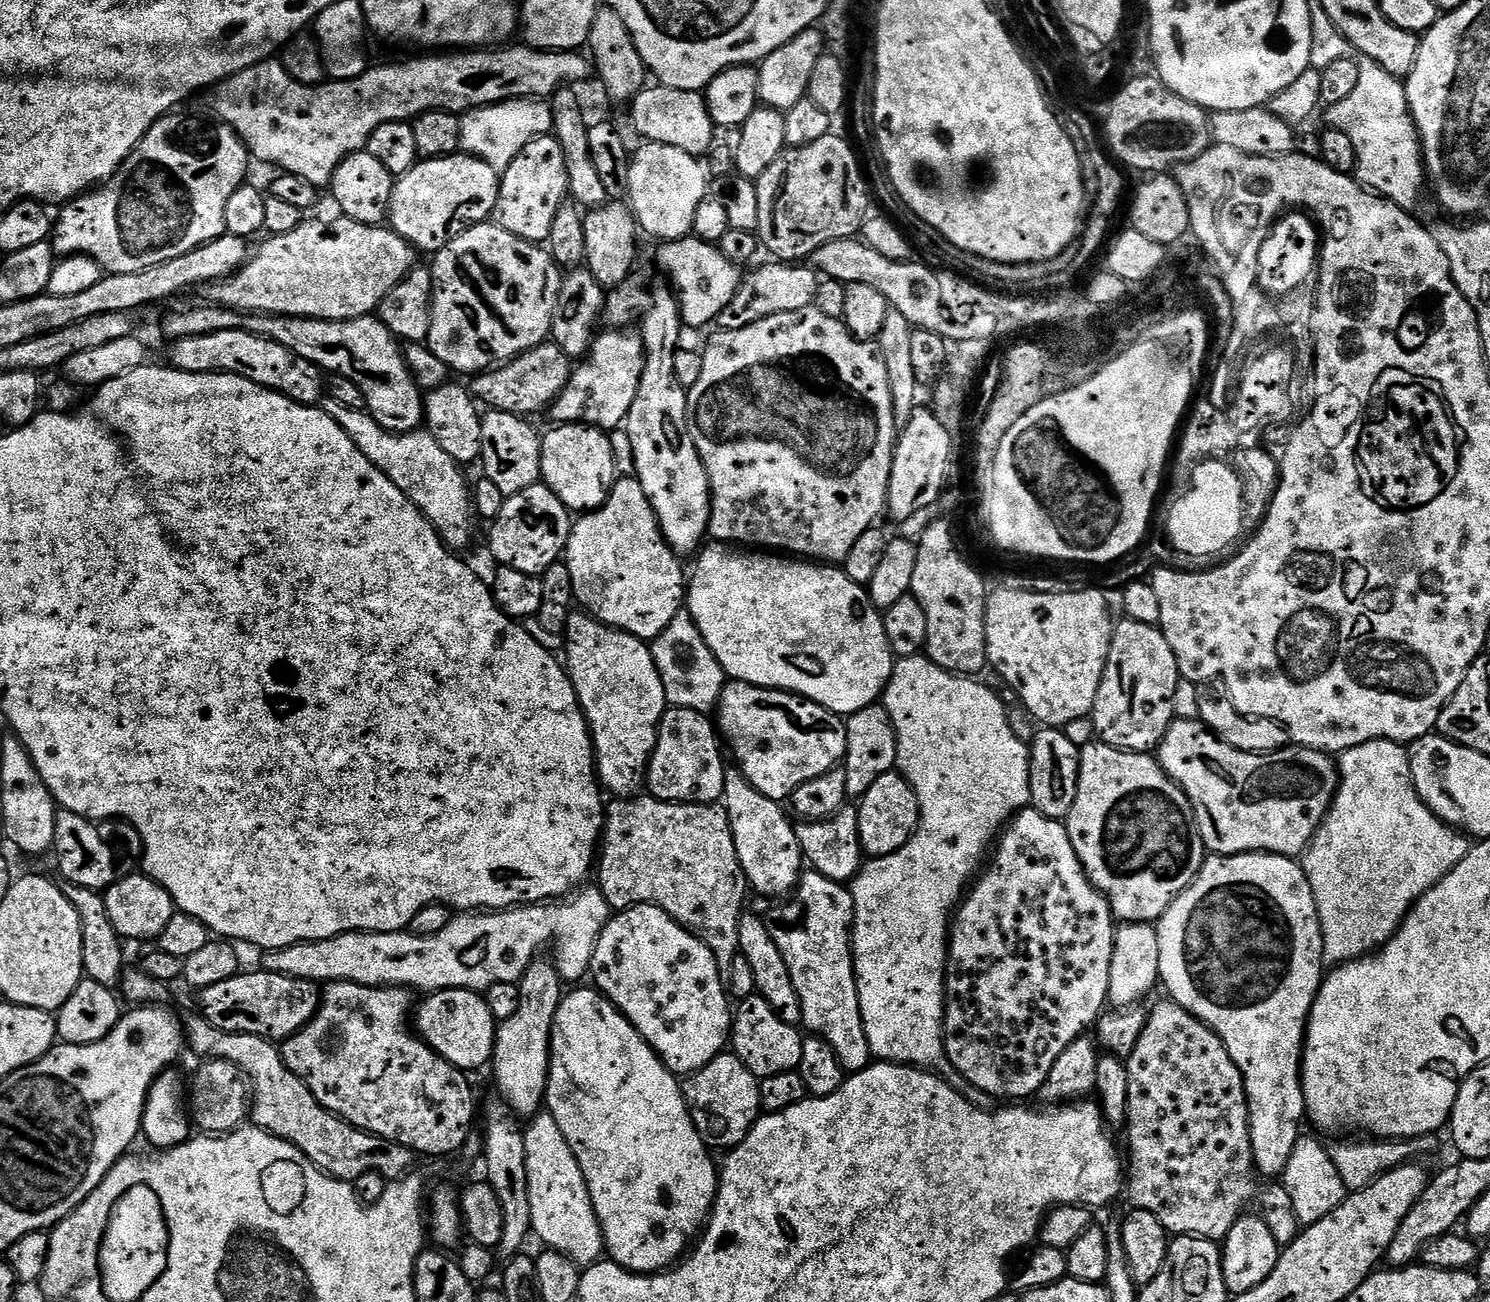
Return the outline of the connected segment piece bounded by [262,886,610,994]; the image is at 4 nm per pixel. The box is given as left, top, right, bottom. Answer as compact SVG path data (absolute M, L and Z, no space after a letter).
M592 886L592 888L587 888L588 887L585 887L579 894L571 897L571 900L573 899L572 904L564 904L568 902L541 902L539 904L529 904L527 906L507 910L480 910L475 914L456 914L453 915L450 926L446 926L446 930L442 930L442 934L434 934L433 936L415 936L410 930L402 932L347 932L346 934L338 934L334 938L315 940L314 942L306 942L305 944L295 944L289 948L273 948L263 953L264 964L262 964L262 968L263 971L266 972L282 974L283 976L293 976L299 980L310 980L321 986L327 986L334 982L350 982L351 984L361 984L362 986L370 986L371 988L407 988L409 990L415 990L417 993L420 991L420 994L441 992L447 988L468 988L471 992L483 993L490 986L494 986L498 982L510 982L511 984L519 982L526 974L526 970L531 966L533 960L541 955L540 948L546 947L552 940L553 946L556 947L554 963L557 970L560 971L561 981L569 982L568 980L576 980L572 982L580 982L583 981L580 980L583 976L585 979L585 977L591 973L594 946L598 942L602 930L608 925L610 919L608 903L604 895L600 893L599 887Z

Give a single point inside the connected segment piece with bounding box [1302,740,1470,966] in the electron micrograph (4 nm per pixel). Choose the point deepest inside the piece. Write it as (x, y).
(1379, 850)

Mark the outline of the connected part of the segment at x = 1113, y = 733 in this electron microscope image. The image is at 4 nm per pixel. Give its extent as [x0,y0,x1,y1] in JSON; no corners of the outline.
[1090,619,1182,753]

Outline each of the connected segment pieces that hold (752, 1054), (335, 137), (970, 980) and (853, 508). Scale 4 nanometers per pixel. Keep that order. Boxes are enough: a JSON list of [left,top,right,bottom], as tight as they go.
[[730,994,804,1078],[214,46,594,189],[944,806,1117,1102],[687,307,898,565]]

